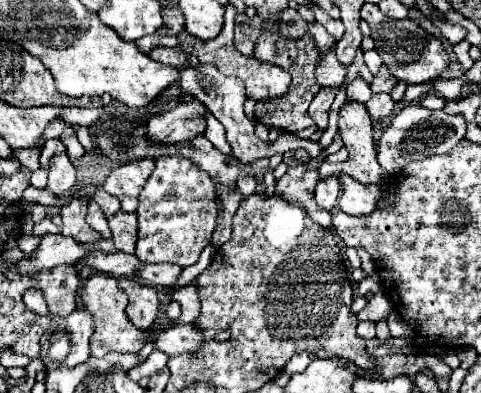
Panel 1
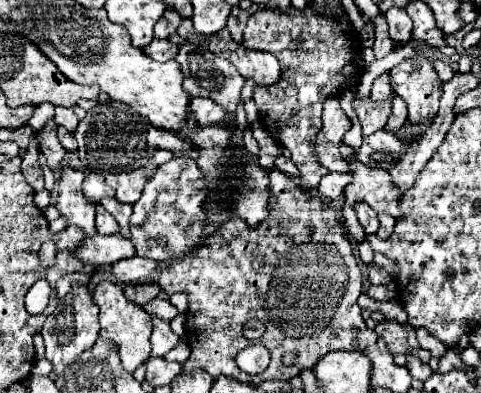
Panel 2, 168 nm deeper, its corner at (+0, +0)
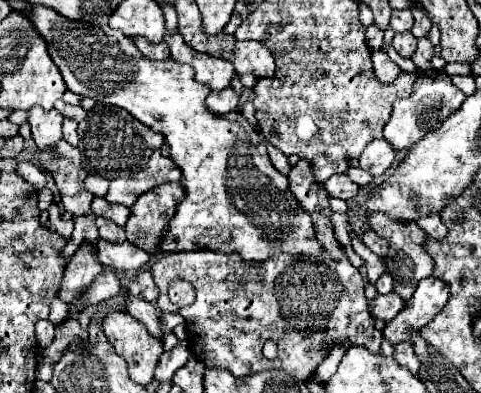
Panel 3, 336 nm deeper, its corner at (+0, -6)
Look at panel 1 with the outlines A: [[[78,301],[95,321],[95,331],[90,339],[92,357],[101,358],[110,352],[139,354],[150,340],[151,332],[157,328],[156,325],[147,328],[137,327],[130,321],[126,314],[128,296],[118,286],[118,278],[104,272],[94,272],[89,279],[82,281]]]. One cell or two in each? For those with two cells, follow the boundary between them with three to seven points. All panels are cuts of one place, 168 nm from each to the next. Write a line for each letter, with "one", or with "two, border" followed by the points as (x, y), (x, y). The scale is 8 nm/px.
A: one

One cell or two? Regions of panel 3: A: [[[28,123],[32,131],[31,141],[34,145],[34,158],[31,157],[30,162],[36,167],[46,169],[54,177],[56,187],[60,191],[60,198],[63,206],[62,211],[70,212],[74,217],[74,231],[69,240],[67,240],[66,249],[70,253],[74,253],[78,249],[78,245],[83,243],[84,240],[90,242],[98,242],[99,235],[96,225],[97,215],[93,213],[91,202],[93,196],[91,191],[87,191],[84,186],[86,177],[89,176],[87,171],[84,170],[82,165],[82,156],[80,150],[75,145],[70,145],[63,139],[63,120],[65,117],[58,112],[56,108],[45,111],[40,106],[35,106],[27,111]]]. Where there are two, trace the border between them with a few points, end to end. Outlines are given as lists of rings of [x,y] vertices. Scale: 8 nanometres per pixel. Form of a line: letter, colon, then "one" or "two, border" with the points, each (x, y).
A: two, border (62, 139), (46, 149), (34, 147)

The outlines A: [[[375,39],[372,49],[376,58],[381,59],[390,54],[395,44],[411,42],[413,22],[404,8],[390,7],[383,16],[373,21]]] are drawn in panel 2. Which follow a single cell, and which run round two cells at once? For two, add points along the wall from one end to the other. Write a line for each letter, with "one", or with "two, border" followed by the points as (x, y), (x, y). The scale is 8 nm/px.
A: two, border (383, 15), (389, 36), (395, 43)

